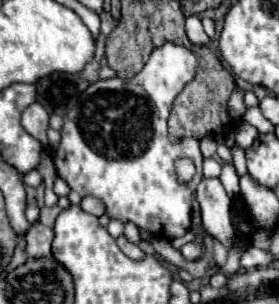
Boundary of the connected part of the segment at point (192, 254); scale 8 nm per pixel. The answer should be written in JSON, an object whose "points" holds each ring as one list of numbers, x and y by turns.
{"points":[[191,241,191,243,187,243,187,245,181,247,181,253,183,253,185,259,189,259,189,261,197,261,197,259,203,255,203,247,201,247,201,243]]}

